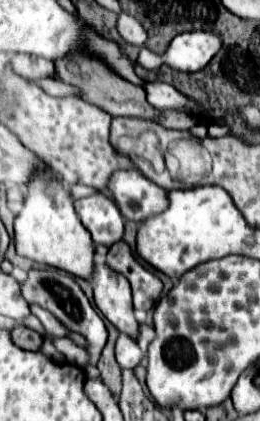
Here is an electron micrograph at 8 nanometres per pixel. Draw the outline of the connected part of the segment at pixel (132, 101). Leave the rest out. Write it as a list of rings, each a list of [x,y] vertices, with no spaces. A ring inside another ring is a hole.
[[[69,57],[69,61],[55,61],[55,67],[57,67],[59,81],[79,87],[83,91],[85,101],[97,105],[99,109],[105,109],[105,113],[109,113],[111,117],[151,119],[155,123],[161,123],[167,129],[181,129],[181,131],[189,131],[189,127],[197,125],[197,119],[187,113],[177,113],[177,111],[157,113],[157,109],[153,109],[147,103],[147,93],[143,87],[137,87],[129,81],[127,83],[121,81],[121,77],[117,77],[115,73],[109,73],[109,69],[105,69],[105,65],[97,65],[97,61],[89,61],[89,57]]]

